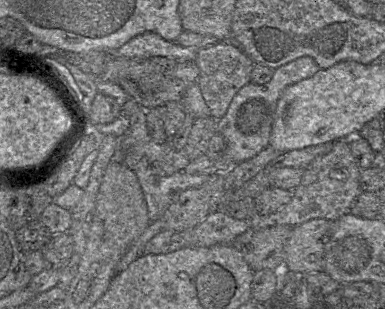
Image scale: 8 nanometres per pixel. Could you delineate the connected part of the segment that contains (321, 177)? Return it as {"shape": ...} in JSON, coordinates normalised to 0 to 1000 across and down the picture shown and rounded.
{"shape":[[[906,453],[868,460],[862,485],[813,518],[790,550],[784,583],[764,615],[764,634],[735,676],[691,699],[652,709],[652,738],[621,761],[603,786],[629,812],[629,793],[652,777],[660,744],[717,728],[774,731],[808,709],[839,706],[870,715],[904,693],[919,647],[938,628],[935,550],[914,502]]]}

